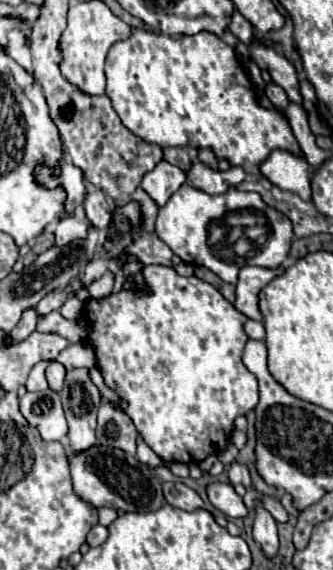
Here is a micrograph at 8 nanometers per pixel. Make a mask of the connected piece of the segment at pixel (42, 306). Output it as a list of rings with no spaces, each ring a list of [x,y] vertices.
[[[60,289],[60,291],[52,291],[52,293],[48,293],[40,303],[38,303],[38,307],[36,307],[36,313],[40,315],[40,317],[44,317],[44,315],[48,315],[50,311],[54,311],[54,309],[60,309],[62,305],[64,305],[64,301],[68,299],[68,291],[66,289]]]

